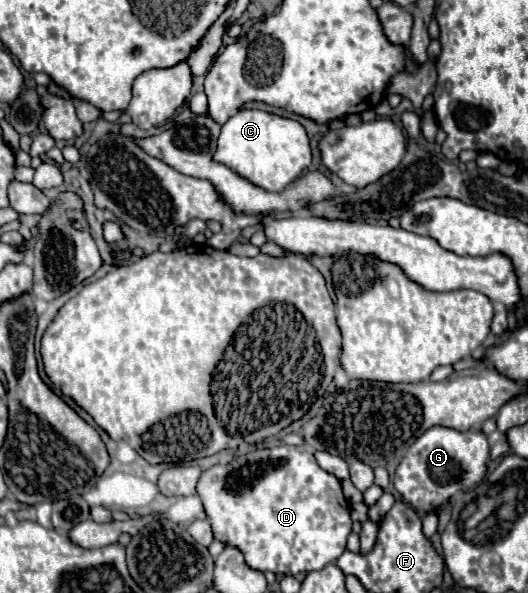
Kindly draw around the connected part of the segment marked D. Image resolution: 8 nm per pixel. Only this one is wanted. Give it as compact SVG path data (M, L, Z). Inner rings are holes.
M278 445L252 451L224 465L212 465L202 471L196 493L204 505L206 519L212 525L214 539L228 547L240 549L246 565L256 571L272 571L278 575L308 573L334 563L342 551L346 551L346 539L352 531L350 503L344 503L340 479L320 469L314 453L306 447Z

